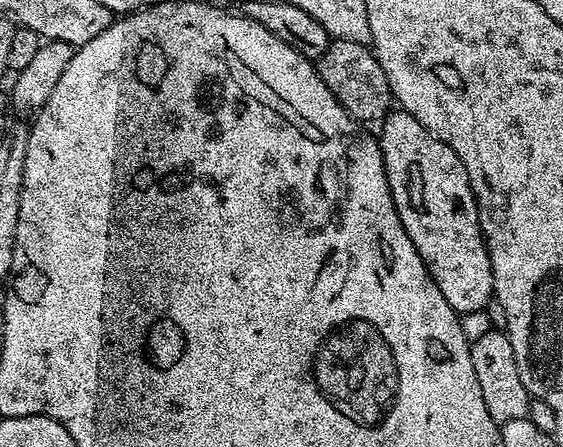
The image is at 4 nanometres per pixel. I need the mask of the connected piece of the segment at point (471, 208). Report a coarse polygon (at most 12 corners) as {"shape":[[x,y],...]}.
{"shape":[[409,112],[379,128],[390,194],[455,312],[494,274],[462,158]]}

